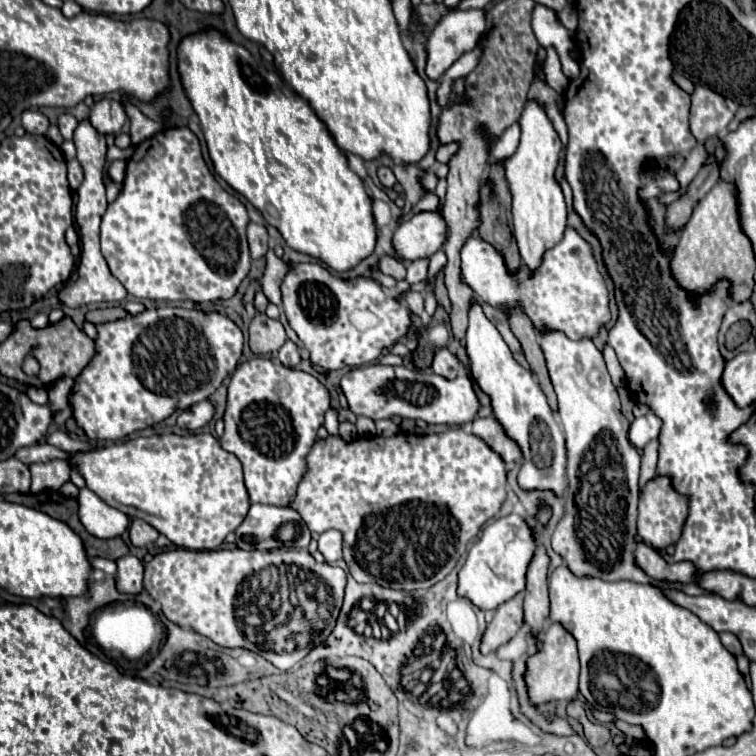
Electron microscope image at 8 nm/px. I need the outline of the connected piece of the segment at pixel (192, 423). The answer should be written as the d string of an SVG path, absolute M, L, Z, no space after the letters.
M205 399L205 401L181 411L177 417L177 425L183 429L201 429L213 419L213 415L215 415L215 405L209 399Z

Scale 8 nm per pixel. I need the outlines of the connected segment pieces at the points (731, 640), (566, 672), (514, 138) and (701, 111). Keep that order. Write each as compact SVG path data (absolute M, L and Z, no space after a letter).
M721 633L721 643L725 645L727 651L731 651L733 655L741 655L743 649L741 649L741 643L737 641L737 637L733 633Z
M551 623L543 635L543 645L535 657L527 661L527 685L529 697L535 705L549 703L553 699L575 699L579 693L579 659L577 659L577 641L575 637L561 625Z
M511 125L511 127L497 139L497 143L495 143L493 147L489 147L489 155L491 155L493 159L497 159L497 161L507 159L507 157L511 157L511 155L515 153L517 145L519 145L519 127L517 127L517 125Z
M695 85L695 91L691 93L691 113L689 113L693 137L699 143L703 143L709 137L719 135L719 131L727 129L735 111L737 111L735 101L715 93L709 87Z

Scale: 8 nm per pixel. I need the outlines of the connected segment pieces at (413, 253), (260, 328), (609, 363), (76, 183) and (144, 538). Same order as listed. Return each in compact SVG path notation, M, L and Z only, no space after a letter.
M439 209L415 213L411 219L403 221L393 235L395 251L405 261L431 257L445 245L445 241L447 223Z
M257 313L249 325L249 347L255 355L267 355L275 353L283 343L287 335L279 321L269 319L265 313Z
M606 345L602 351L602 355L613 384L616 387L623 385L625 383L625 375L615 351L609 345Z
M76 158L67 162L67 178L72 190L77 190L84 179L83 169Z
M134 518L129 526L129 539L137 547L145 547L147 543L153 543L159 537L157 529L153 529L149 523L142 519Z

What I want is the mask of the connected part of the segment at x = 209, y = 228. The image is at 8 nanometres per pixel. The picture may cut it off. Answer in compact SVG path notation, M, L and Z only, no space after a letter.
M175 127L175 129L165 129L161 133L157 133L155 137L143 141L141 145L137 145L133 157L129 159L127 163L127 175L125 175L125 181L123 181L123 191L119 193L119 197L107 207L105 215L103 215L103 221L101 221L101 251L103 251L103 257L111 269L111 273L123 283L123 287L137 299L151 299L151 301L169 301L169 303L175 303L175 301L195 301L195 303L211 303L211 301L225 301L225 299L231 299L241 281L249 275L249 269L251 269L251 257L249 257L249 247L247 247L247 237L245 237L245 231L247 231L247 223L249 223L249 215L247 215L247 209L245 205L229 195L217 181L215 177L211 175L207 163L203 161L203 153L201 153L201 143L199 139L191 133L189 127Z

